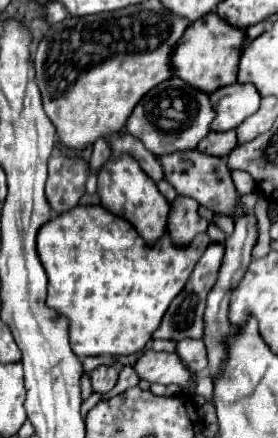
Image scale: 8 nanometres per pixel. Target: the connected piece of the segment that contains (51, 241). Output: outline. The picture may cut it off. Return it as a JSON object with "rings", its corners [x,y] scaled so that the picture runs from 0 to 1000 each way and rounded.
{"rings":[[[273,470],[165,507],[137,530],[137,584],[173,621],[165,699],[252,731],[252,785],[266,808],[288,817],[381,808],[460,813],[504,804],[583,735],[612,689],[669,653],[683,621],[748,557],[748,534],[727,534],[698,543],[683,566],[640,566],[640,557],[612,548],[612,530],[597,530],[568,557],[532,562],[460,502],[388,484],[367,470]]]}

